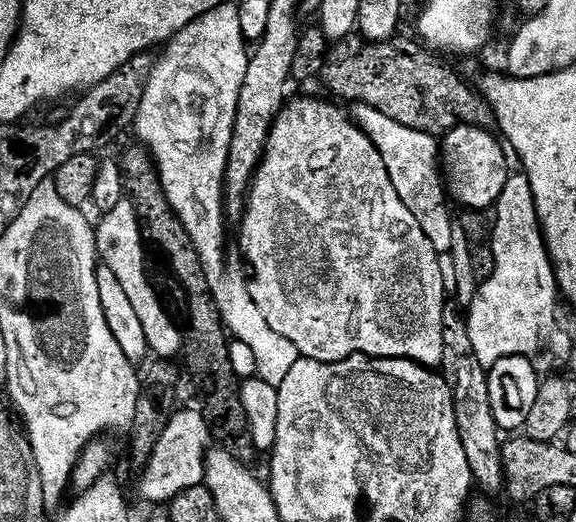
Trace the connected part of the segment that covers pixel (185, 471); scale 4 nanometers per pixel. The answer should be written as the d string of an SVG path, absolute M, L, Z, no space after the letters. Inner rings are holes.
M176 409L164 434L157 441L156 450L151 459L141 471L141 477L143 477L139 482L141 498L154 504L160 504L160 502L167 504L181 492L194 486L204 485L207 475L207 451L212 445L211 434L213 435L212 427L202 409Z

